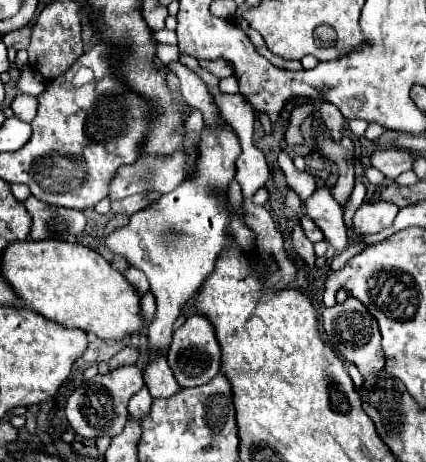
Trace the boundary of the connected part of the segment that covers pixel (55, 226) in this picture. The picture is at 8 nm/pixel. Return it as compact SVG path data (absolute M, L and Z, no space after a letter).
M29 196L23 204L33 218L33 226L29 234L33 240L51 238L51 240L75 242L77 234L85 228L85 216L79 210L49 206L33 196Z

